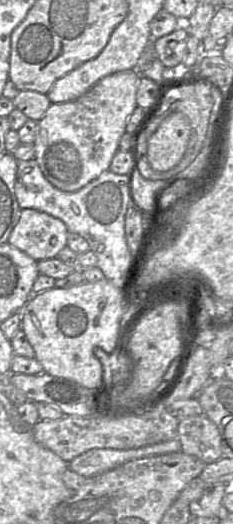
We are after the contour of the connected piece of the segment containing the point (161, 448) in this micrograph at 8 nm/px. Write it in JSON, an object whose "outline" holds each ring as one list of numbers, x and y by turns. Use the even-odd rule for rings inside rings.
{"outline":[[176,438,128,450,91,449,75,457,68,465,73,472,84,477,92,477,115,469,128,461,179,451,181,443]]}

